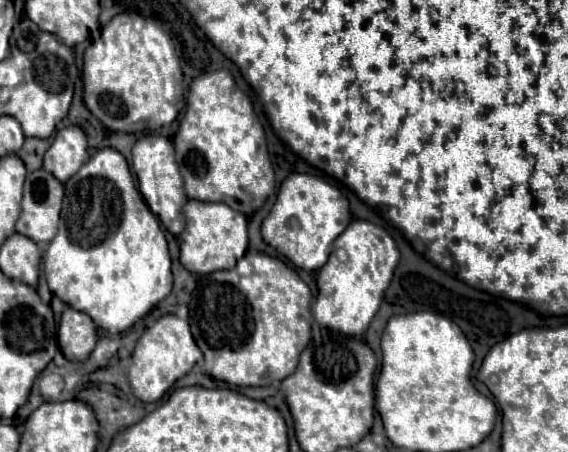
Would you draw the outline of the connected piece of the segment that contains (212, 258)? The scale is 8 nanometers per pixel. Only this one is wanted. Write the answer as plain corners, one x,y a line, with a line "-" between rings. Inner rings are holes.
188,200
184,204
186,216
186,230
178,236
180,246
180,262
188,272
196,274
210,274
216,270
230,270
236,262
244,256
248,248
248,218
228,204
222,202
202,202
202,200

